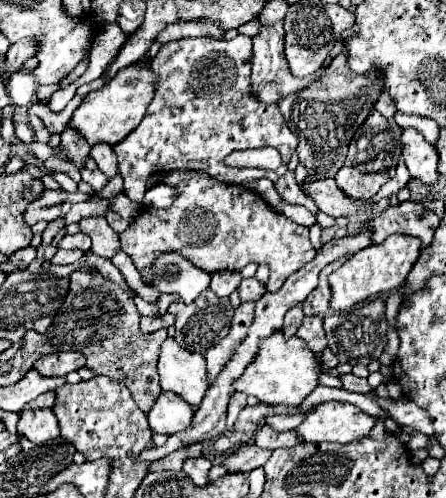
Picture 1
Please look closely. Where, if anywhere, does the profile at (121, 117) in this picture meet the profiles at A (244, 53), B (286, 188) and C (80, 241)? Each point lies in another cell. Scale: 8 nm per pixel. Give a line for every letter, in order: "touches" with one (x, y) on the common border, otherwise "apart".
A: touches (145, 110)
B: apart
C: apart

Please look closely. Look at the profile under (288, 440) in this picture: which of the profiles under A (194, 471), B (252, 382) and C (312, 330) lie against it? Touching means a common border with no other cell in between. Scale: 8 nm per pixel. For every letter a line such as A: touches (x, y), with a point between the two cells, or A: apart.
A: apart
B: apart
C: apart

